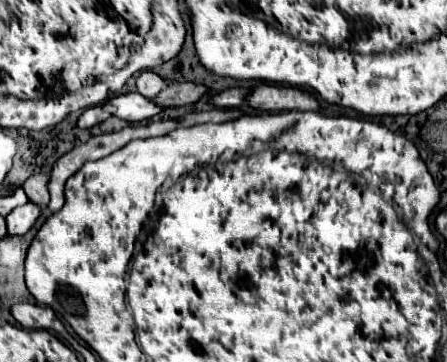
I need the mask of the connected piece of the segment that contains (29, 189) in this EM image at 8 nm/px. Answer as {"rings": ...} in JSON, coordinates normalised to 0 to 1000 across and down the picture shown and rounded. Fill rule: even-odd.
{"rings":[[[83,478],[83,483],[69,483],[56,506],[51,506],[51,522],[65,544],[65,555],[92,566],[92,572],[105,572],[105,550],[110,550],[110,528],[105,528],[105,500],[114,494],[110,478]]]}

